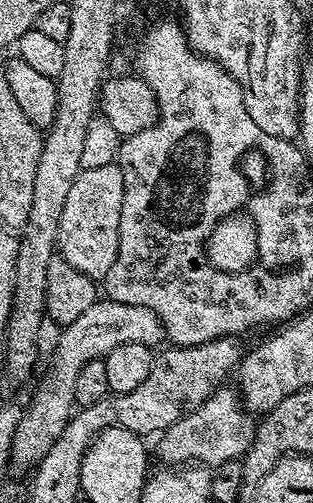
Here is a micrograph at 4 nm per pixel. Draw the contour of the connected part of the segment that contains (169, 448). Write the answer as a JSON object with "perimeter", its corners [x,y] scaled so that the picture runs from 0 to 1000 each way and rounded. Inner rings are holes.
{"perimeter":[[[751,773],[690,775],[645,805],[588,823],[565,839],[543,843],[495,873],[498,903],[521,924],[572,930],[604,922],[636,922],[668,930],[706,926],[712,918],[776,913],[780,901],[818,865],[821,841],[808,825],[783,815],[767,785]]]}

